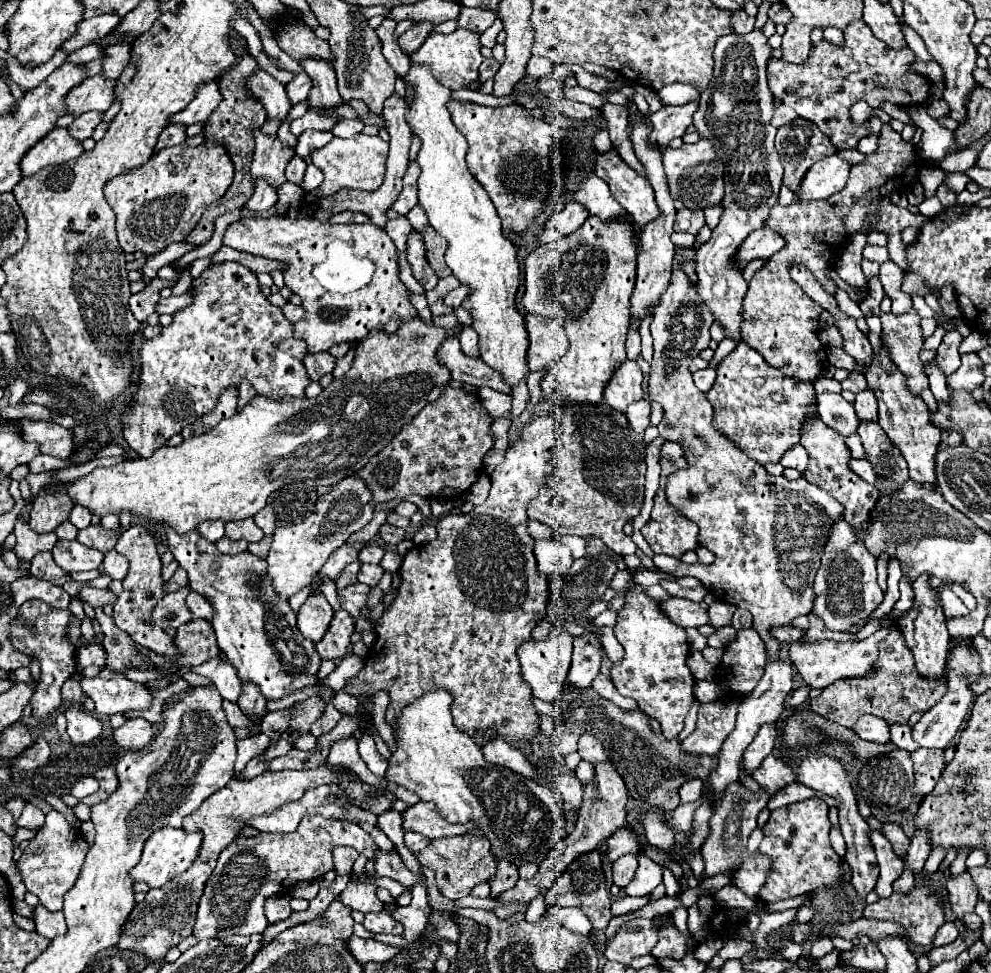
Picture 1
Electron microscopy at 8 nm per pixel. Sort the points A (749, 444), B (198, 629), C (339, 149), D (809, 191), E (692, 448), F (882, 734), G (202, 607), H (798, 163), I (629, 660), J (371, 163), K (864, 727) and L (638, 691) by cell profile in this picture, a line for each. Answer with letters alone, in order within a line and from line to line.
A
B
C J
D
E
F K
G
H
I L

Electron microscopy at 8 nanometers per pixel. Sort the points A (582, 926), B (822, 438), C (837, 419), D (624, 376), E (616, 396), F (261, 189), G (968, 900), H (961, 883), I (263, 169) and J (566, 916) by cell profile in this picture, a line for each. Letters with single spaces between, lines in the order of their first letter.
A J
B
C
D E
F
G H
I

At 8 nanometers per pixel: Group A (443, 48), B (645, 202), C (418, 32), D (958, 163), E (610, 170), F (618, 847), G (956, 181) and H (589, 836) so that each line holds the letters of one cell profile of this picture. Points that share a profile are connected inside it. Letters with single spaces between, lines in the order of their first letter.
A
B E
C
D
F
G
H

